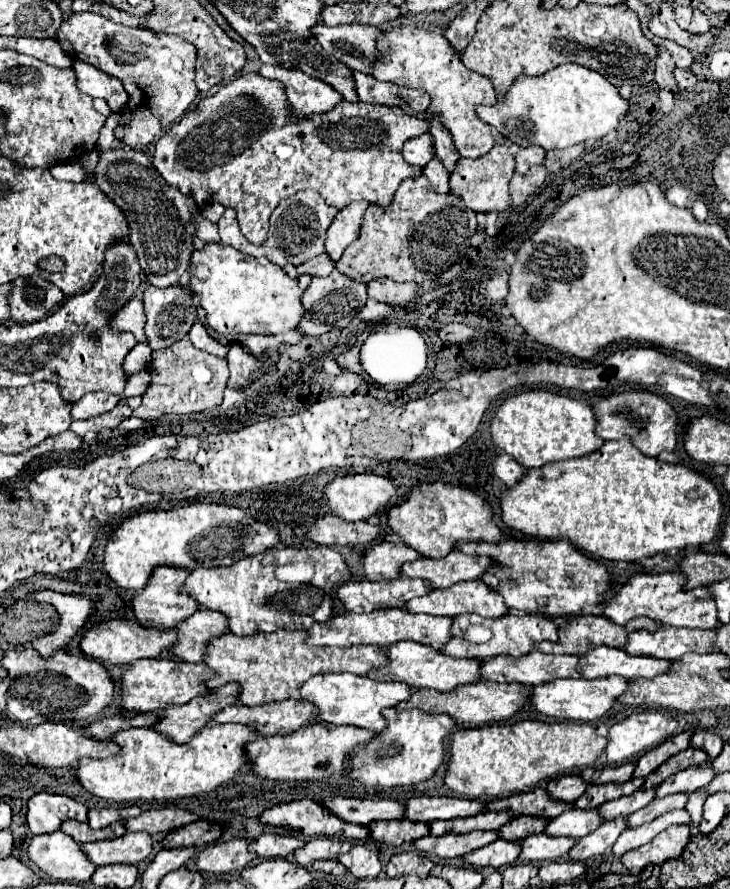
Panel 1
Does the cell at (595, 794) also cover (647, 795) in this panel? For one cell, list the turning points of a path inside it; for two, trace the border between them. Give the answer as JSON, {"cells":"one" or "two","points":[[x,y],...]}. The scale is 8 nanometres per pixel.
{"cells":"two","points":[[598,808],[603,806],[604,803],[611,801],[612,799],[619,799],[620,797],[625,797],[626,795],[632,795],[634,791],[643,788]]}

